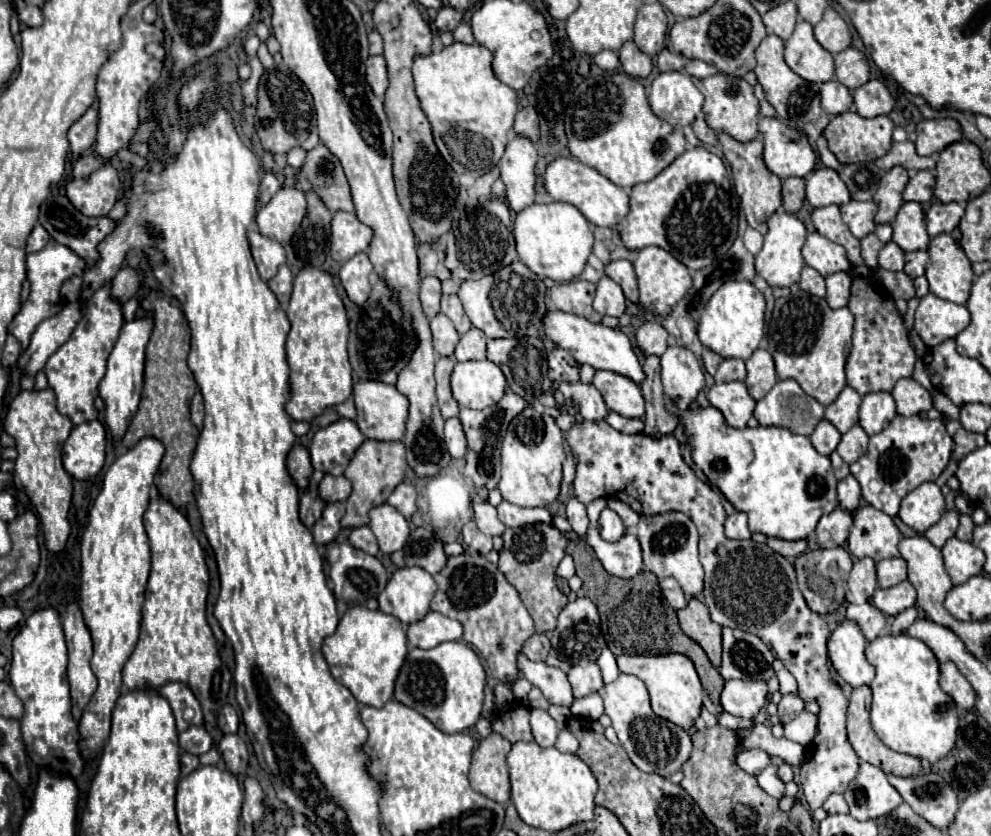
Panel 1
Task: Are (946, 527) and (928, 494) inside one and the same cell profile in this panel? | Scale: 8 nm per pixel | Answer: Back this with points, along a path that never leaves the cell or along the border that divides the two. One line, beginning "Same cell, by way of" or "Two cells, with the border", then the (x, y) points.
Two cells, with the border (924, 534), (924, 531), (927, 531), (930, 527), (932, 527), (932, 525), (935, 525), (940, 520), (940, 517), (942, 517), (947, 508)

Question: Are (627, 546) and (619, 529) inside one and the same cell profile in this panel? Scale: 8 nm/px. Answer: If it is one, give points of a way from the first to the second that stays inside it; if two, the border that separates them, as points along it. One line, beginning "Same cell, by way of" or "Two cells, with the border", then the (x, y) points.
Two cells, with the border (608, 506), (600, 513), (600, 519), (598, 519), (597, 530), (600, 537), (606, 541), (614, 542), (621, 539), (622, 535), (627, 532)

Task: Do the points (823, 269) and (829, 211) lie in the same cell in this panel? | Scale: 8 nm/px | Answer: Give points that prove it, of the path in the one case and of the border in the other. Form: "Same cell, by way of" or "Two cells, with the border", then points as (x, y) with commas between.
Two cells, with the border (812, 229), (818, 231), (820, 235), (827, 237), (830, 241), (842, 245), (845, 249), (846, 257), (851, 263), (851, 267)

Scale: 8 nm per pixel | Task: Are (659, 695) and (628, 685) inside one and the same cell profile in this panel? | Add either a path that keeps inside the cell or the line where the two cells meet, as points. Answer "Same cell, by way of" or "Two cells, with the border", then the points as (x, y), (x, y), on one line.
Two cells, with the border (621, 673), (635, 675), (644, 682), (649, 693), (652, 711), (658, 717), (671, 721), (690, 731)

